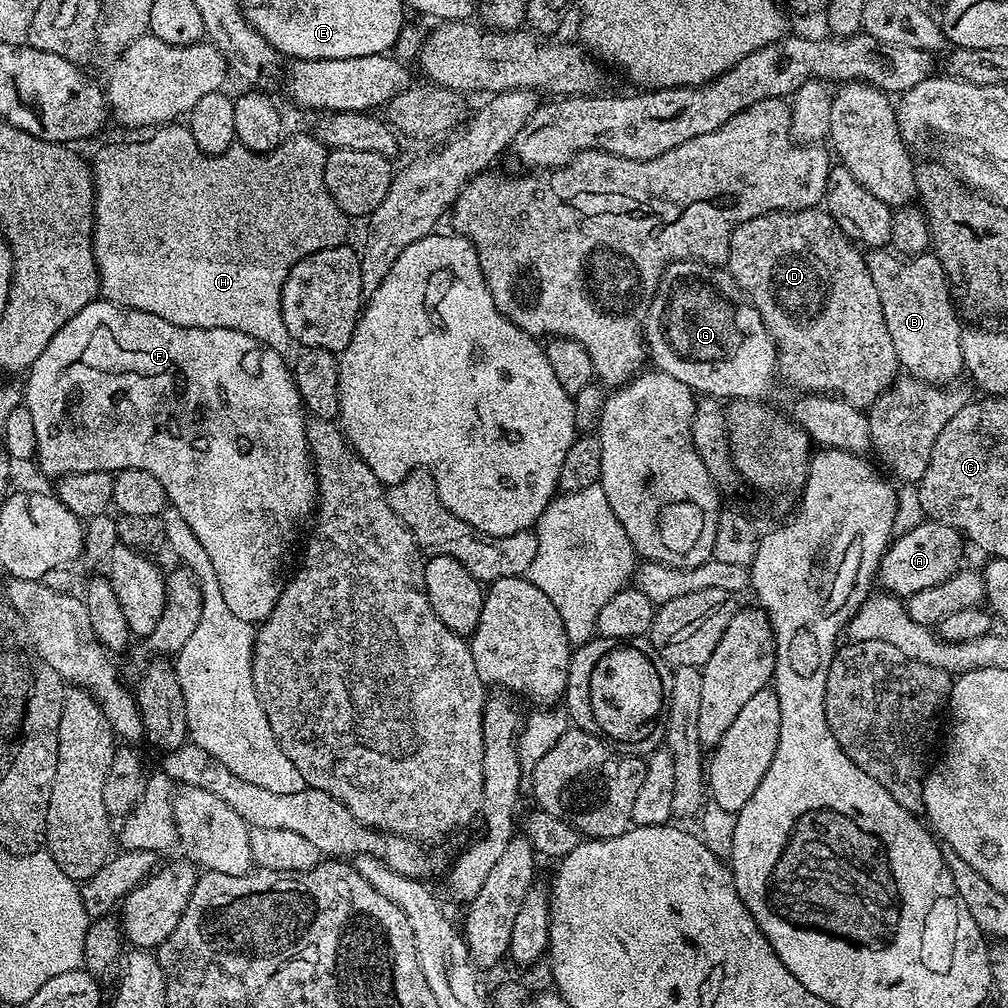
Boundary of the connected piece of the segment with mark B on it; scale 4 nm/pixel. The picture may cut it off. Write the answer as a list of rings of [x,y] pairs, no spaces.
[[[884,250],[869,251],[866,259],[874,286],[878,286],[886,330],[890,330],[901,369],[911,379],[933,386],[948,386],[959,372],[965,371],[964,336],[942,262],[934,254],[901,258]]]

